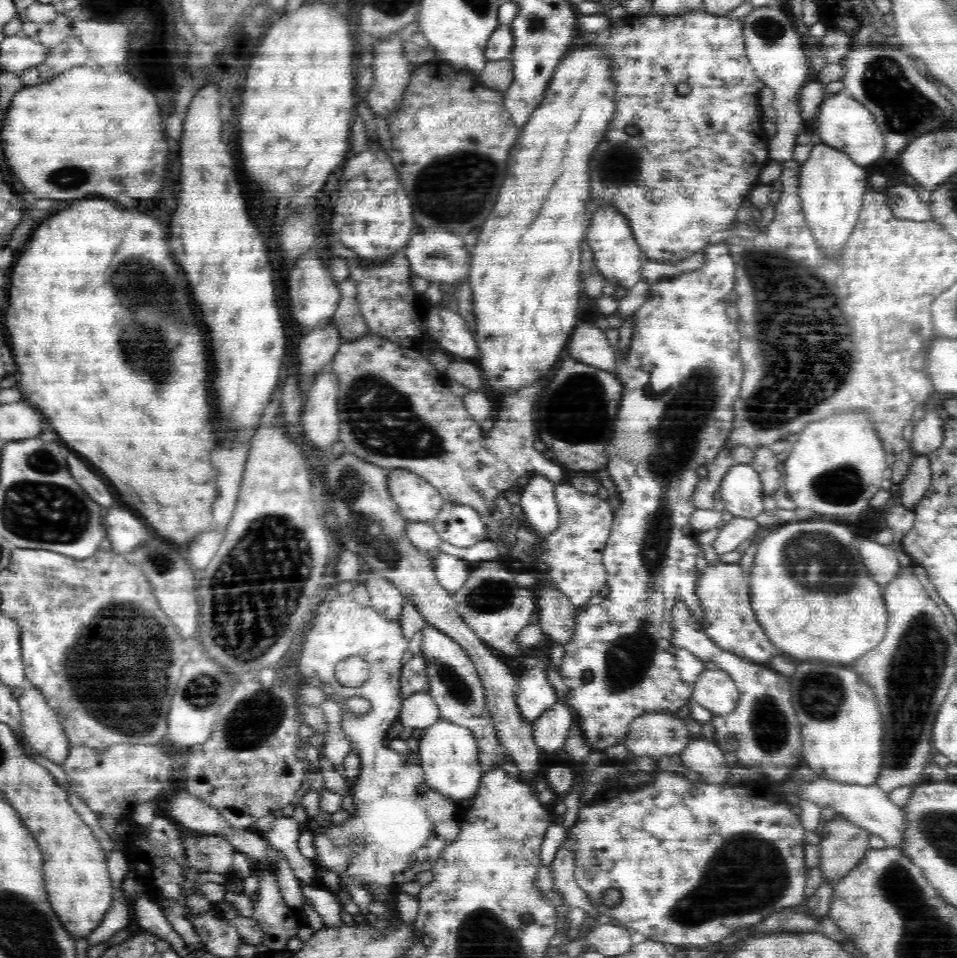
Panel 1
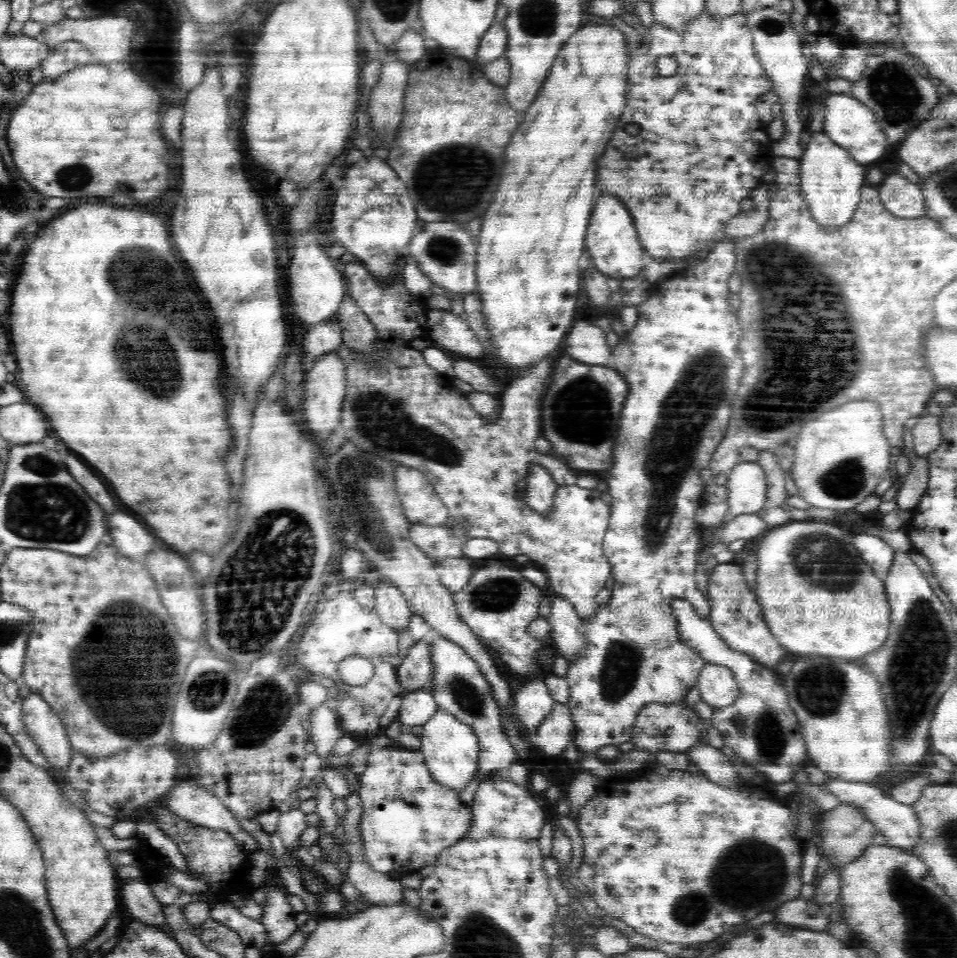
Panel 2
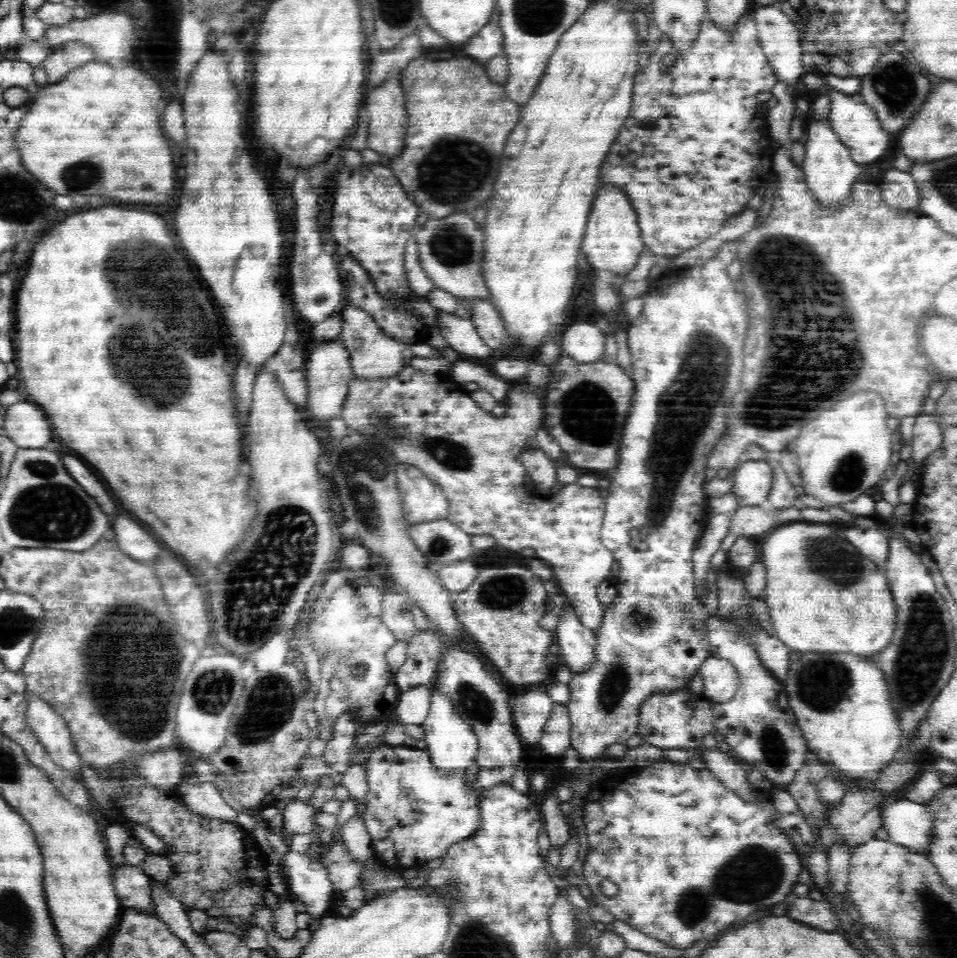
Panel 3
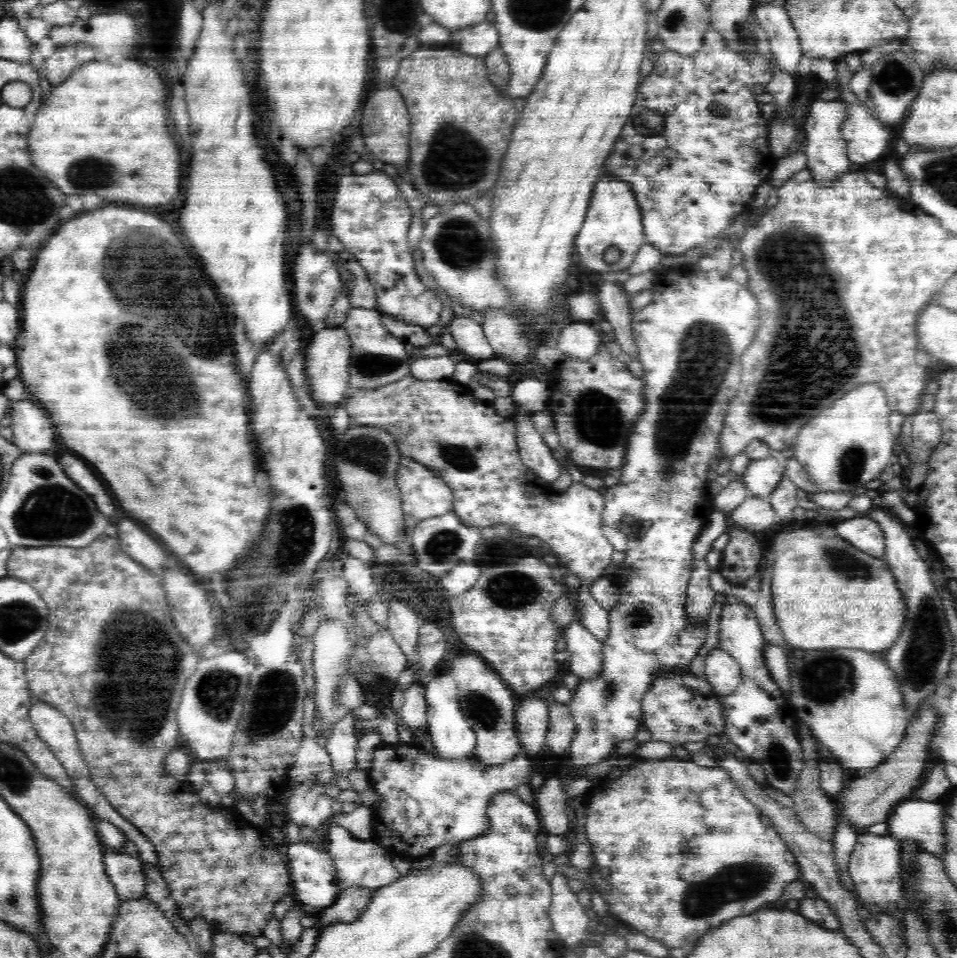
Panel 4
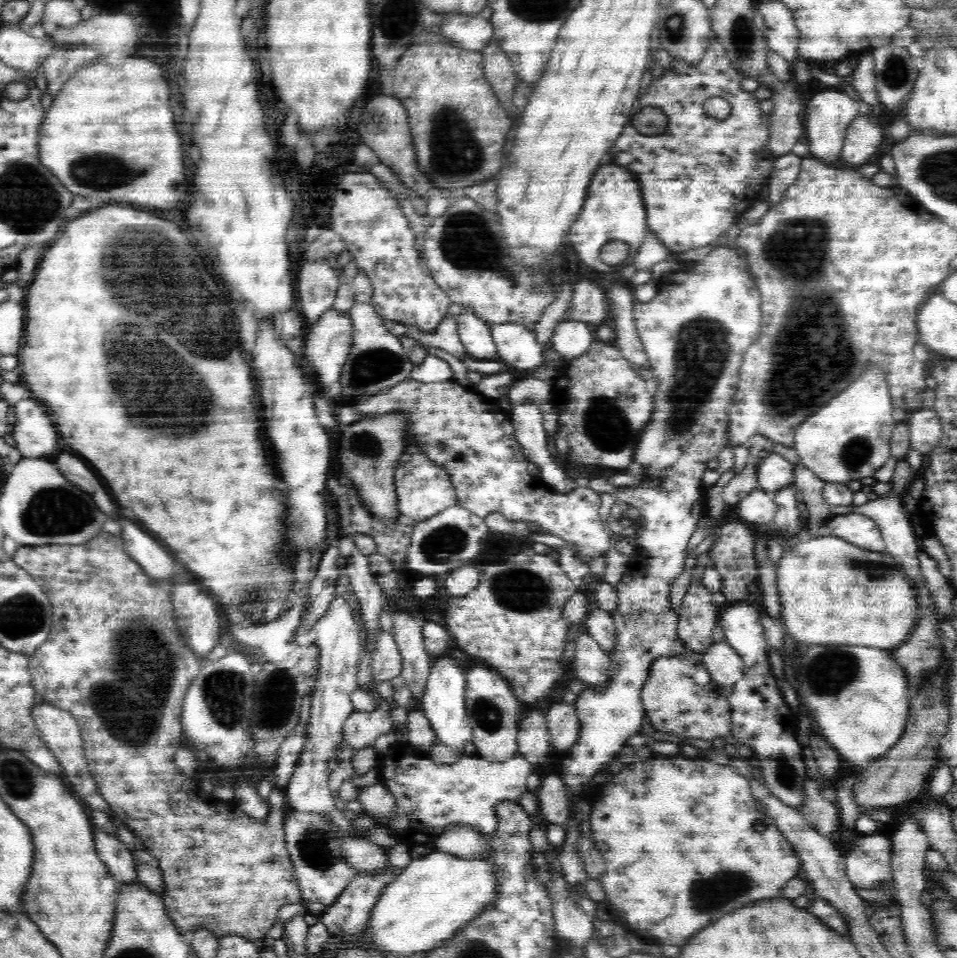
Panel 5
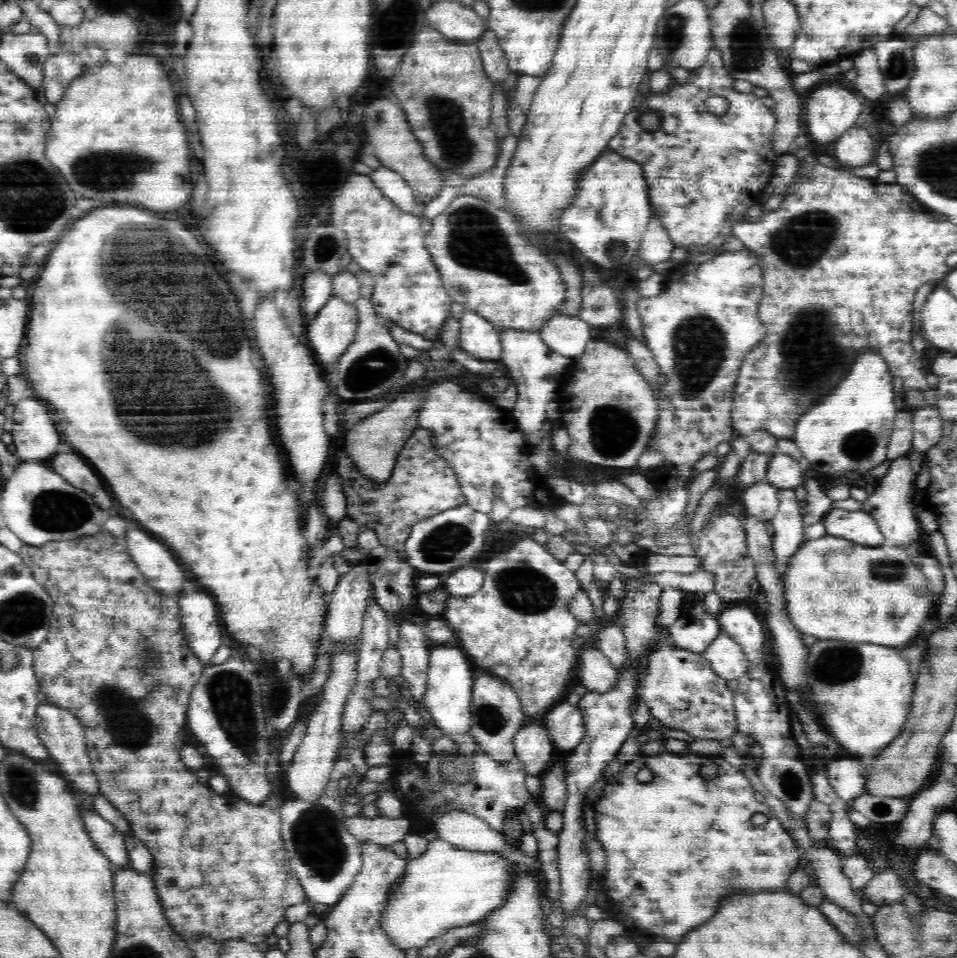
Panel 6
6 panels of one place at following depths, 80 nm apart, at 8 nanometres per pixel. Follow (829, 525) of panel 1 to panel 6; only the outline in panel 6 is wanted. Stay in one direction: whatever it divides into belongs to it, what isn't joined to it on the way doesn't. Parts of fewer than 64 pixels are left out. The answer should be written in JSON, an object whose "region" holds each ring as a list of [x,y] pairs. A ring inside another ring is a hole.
{"region":[[[822,536],[816,540],[805,540],[794,556],[789,560],[787,569],[783,572],[781,583],[784,589],[786,600],[786,611],[792,624],[806,636],[814,636],[817,640],[846,640],[848,642],[878,644],[880,646],[901,647],[910,644],[923,630],[923,626],[929,622],[930,617],[935,613],[936,601],[926,596],[928,581],[922,574],[919,566],[913,561],[914,556],[910,556],[910,551],[892,547],[885,544],[882,547],[868,547],[856,544],[850,540],[838,536]]]}

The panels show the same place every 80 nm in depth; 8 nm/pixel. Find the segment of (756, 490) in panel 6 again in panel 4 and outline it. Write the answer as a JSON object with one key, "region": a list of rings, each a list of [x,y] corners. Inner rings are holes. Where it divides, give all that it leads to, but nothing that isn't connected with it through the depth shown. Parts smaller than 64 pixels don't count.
{"region":[[[770,496],[765,498],[748,497],[730,515],[736,529],[744,529],[752,534],[766,531],[772,524],[780,522],[780,516],[774,511],[770,503]]]}

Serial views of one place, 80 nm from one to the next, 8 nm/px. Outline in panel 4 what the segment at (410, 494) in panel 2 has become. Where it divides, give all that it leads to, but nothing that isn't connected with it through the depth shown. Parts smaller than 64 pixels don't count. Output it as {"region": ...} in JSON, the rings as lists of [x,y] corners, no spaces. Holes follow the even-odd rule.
{"region":[[[401,457],[397,471],[397,486],[401,493],[404,520],[406,528],[416,526],[426,518],[440,517],[452,511],[454,506],[453,494],[442,477],[436,477],[430,469],[411,458]]]}

